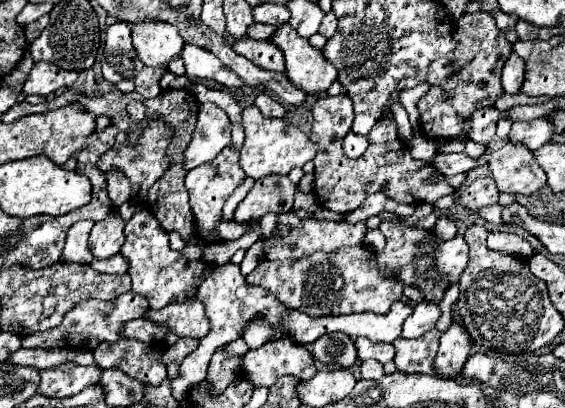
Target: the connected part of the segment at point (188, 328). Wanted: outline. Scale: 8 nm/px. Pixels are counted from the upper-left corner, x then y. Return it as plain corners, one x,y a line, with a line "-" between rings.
198,299
184,301
180,305
174,303
160,311
148,311
146,317
154,323
166,323
178,337
202,339
210,327
208,319
204,317
204,305

